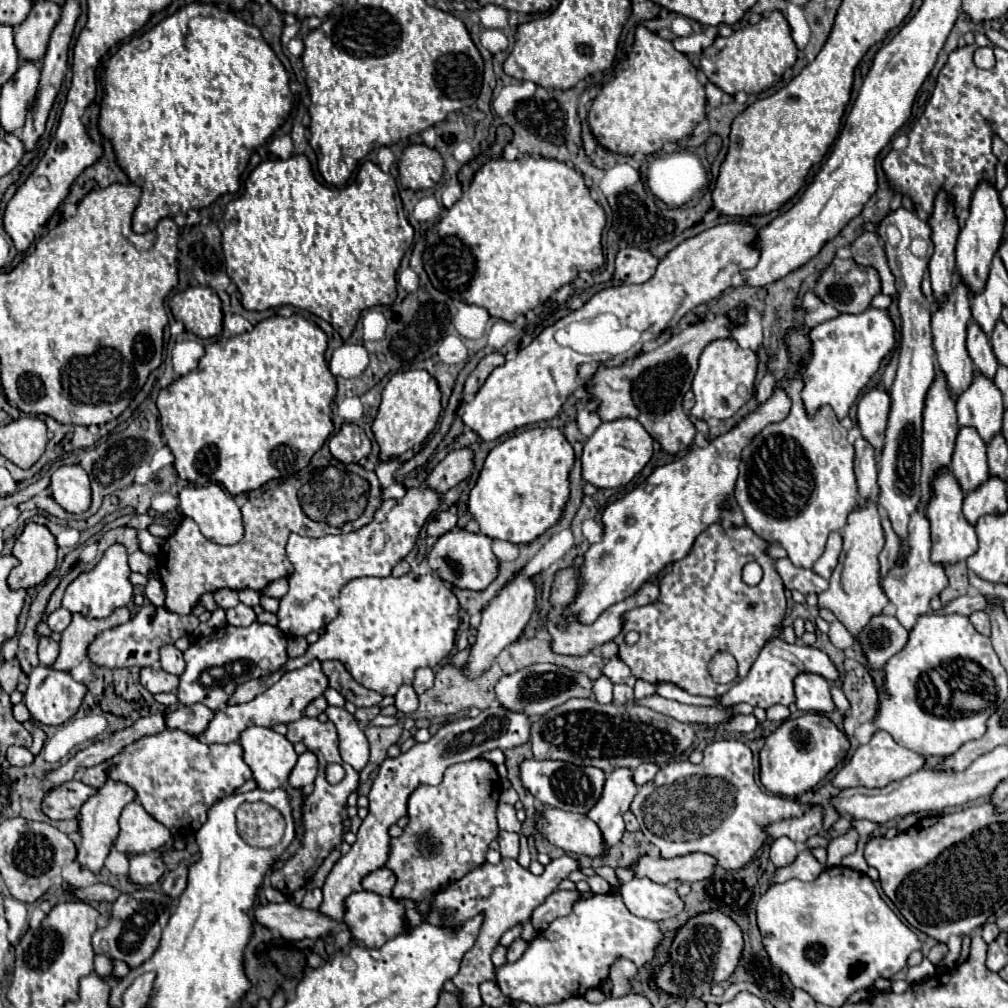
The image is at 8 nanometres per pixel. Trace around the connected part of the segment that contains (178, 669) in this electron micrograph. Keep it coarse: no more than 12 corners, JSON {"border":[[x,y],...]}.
{"border":[[174,645],[160,651],[160,663],[166,673],[182,675],[184,657]]}

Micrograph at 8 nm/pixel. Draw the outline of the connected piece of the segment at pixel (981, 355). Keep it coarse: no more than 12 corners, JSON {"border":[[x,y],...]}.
{"border":[[970,323],[966,347],[974,367],[994,379],[998,361],[988,335]]}

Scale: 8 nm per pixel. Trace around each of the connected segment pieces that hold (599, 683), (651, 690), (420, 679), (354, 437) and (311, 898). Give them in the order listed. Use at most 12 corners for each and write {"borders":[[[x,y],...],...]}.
{"borders":[[[606,675],[594,681],[596,701],[612,703],[612,681]],[[638,679],[633,690],[639,700],[653,695],[656,686]],[[430,667],[418,669],[414,691],[428,691],[434,685],[434,671]],[[344,423],[328,441],[342,463],[360,463],[372,451],[364,429]],[[312,889],[302,899],[304,909],[318,909],[322,889]]]}

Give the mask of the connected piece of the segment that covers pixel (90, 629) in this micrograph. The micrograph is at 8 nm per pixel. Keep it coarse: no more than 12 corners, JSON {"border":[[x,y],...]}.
{"border":[[126,607],[104,619],[72,613],[52,667],[70,671],[88,659],[98,633],[130,619]]}

